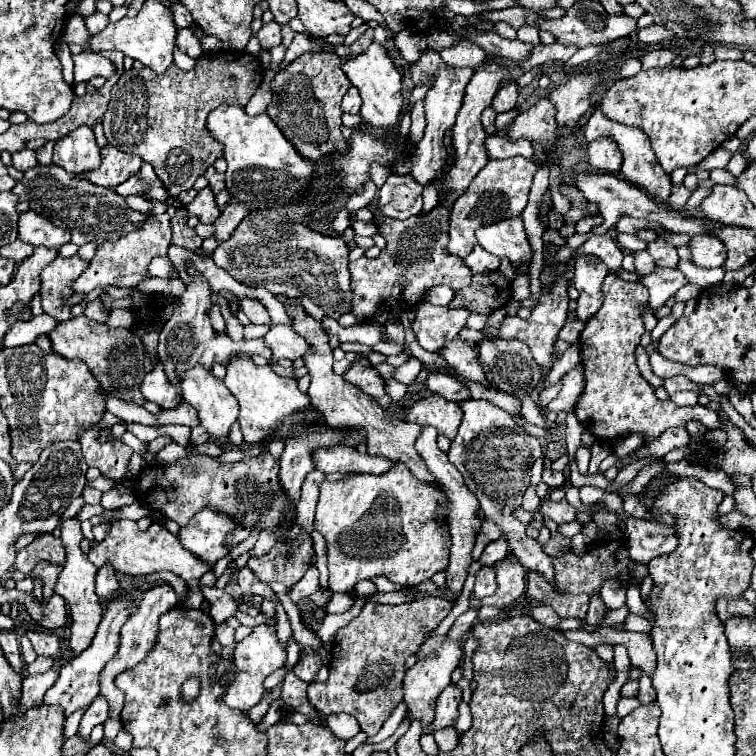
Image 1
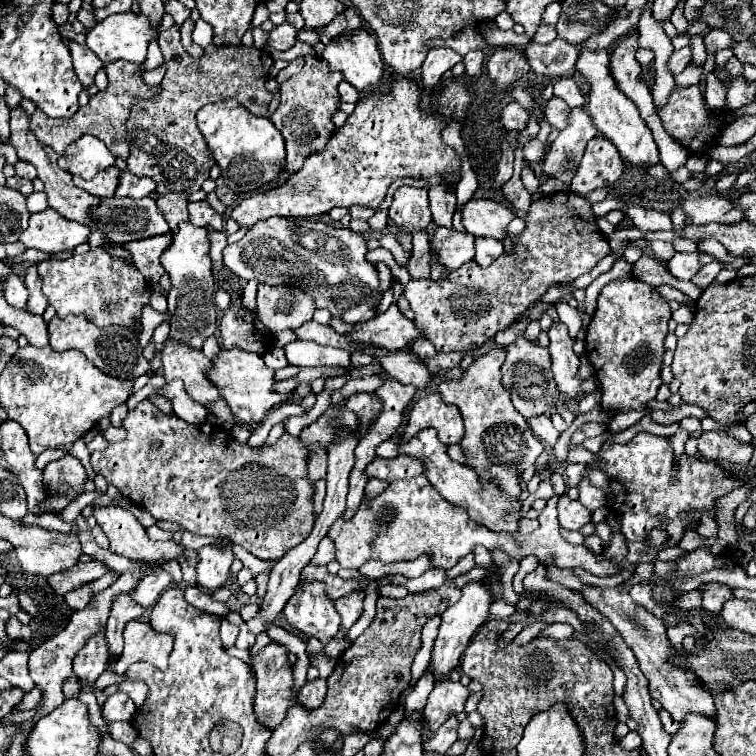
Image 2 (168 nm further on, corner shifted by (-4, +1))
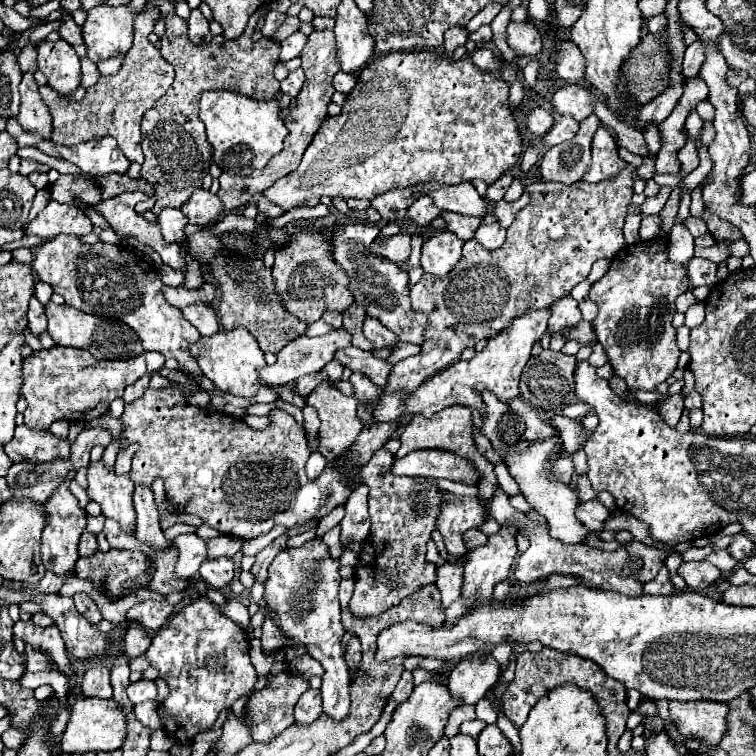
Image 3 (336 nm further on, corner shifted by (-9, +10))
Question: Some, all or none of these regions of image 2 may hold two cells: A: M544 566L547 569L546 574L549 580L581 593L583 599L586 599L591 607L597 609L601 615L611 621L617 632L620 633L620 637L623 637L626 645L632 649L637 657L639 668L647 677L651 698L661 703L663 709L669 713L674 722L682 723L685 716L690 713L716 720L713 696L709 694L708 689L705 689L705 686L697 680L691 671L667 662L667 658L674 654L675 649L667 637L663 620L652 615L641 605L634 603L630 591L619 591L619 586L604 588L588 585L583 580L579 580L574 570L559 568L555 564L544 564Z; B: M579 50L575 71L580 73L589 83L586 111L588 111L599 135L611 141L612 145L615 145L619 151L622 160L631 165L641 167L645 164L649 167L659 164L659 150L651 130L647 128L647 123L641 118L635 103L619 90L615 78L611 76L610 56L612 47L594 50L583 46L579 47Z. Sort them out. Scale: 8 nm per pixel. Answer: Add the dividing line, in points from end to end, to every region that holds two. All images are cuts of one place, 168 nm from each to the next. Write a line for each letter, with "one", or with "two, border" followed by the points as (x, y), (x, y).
A: one
B: one

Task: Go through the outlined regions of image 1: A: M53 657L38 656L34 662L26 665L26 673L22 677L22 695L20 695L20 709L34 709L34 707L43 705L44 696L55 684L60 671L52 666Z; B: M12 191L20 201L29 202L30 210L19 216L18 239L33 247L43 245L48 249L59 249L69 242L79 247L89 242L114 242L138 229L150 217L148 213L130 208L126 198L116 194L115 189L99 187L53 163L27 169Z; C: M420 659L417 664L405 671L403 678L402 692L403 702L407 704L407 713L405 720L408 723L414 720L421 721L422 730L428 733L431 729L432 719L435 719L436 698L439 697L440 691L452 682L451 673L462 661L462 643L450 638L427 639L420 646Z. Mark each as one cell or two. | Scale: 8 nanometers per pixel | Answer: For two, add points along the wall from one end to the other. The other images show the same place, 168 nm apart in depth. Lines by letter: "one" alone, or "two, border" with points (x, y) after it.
A: two, border (52, 667), (40, 673), (23, 676)
B: two, border (30, 209), (34, 209), (58, 226), (66, 229), (70, 236), (70, 241)
C: one

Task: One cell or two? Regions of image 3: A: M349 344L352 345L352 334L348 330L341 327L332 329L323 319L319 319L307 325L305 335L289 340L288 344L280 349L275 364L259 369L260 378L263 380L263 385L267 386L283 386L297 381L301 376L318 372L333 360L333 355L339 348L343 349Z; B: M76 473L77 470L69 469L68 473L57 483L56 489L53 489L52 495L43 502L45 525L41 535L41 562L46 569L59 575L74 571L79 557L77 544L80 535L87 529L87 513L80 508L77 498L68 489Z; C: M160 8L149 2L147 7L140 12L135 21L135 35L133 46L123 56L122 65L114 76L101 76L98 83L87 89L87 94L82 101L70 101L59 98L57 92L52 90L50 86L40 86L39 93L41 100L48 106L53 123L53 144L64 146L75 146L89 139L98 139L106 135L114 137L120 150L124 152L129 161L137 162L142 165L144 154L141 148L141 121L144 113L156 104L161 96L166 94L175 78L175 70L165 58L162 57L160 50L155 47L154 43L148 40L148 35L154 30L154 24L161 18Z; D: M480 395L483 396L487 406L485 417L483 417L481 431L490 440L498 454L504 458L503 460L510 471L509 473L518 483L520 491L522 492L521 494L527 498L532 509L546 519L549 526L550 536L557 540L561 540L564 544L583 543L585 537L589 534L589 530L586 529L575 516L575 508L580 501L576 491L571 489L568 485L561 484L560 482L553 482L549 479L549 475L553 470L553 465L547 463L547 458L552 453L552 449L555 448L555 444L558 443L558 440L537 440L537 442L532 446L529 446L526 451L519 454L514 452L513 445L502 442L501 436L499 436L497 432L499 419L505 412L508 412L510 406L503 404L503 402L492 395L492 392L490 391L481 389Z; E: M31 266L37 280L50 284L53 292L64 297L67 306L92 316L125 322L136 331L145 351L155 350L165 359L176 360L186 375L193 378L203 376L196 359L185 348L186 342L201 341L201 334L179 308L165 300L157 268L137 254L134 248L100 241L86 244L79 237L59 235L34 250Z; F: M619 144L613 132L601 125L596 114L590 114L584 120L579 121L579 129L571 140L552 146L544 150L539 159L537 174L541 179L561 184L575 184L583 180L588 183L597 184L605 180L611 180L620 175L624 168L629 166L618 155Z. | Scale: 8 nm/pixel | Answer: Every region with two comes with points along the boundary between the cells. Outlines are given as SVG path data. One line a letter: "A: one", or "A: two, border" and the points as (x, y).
A: two, border (333, 330), (314, 336), (305, 335)
B: one
C: one
D: one
E: one
F: two, border (600, 124), (591, 138), (590, 163), (583, 174), (583, 178)

